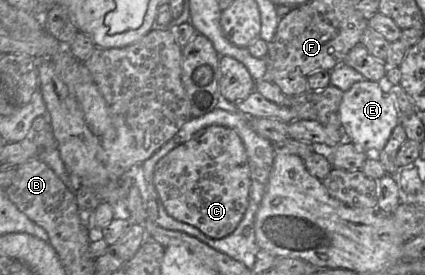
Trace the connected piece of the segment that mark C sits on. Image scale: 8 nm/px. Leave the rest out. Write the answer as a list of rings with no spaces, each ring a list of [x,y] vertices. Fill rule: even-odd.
[[[212,125],[198,131],[191,140],[177,146],[155,167],[154,183],[170,216],[198,228],[213,239],[224,238],[235,231],[249,204],[251,175],[247,152],[238,133],[225,126]]]

